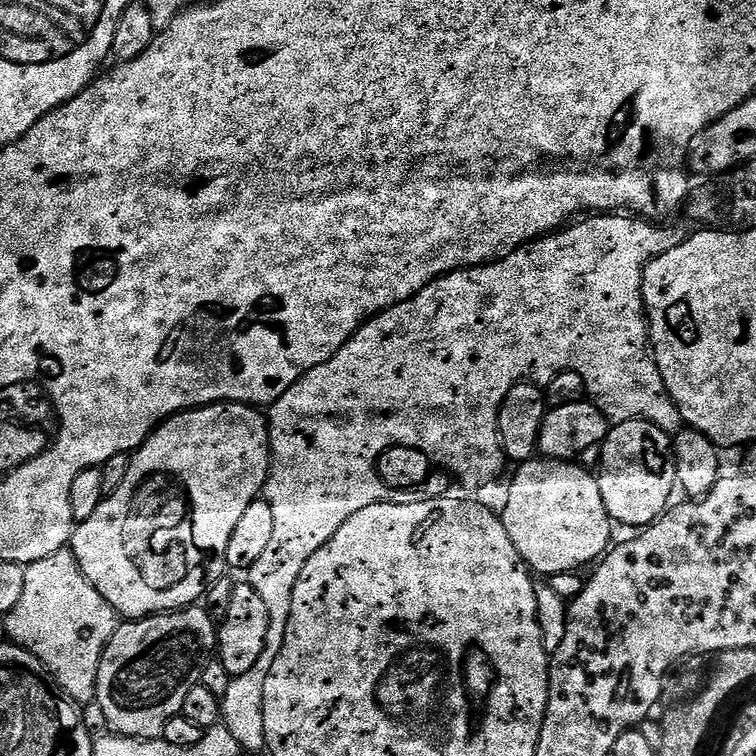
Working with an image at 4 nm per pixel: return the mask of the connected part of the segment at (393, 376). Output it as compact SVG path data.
M592 214L587 218L577 219L569 223L563 230L557 230L549 235L542 236L538 240L531 240L518 250L514 250L506 258L496 260L492 264L481 264L478 268L460 268L456 272L447 272L436 280L431 280L418 294L414 294L406 302L395 304L393 308L387 308L385 312L379 312L372 319L367 320L361 328L322 366L314 366L282 398L278 398L267 409L268 437L270 438L270 450L272 451L272 465L268 471L268 481L264 483L262 498L270 506L274 514L274 538L266 545L266 550L258 557L258 562L247 569L246 580L252 585L256 593L266 602L266 610L270 614L270 631L266 634L266 650L254 662L251 670L246 674L238 674L232 677L230 686L226 686L226 694L220 697L220 719L226 730L234 734L238 746L245 753L261 752L266 749L266 734L264 733L264 707L262 706L262 694L266 690L266 677L274 666L274 658L278 658L278 650L282 650L282 642L286 638L286 626L290 622L290 606L294 598L294 586L306 570L306 562L338 534L342 522L346 518L358 514L358 510L366 510L366 506L383 504L386 500L386 489L380 473L376 470L376 464L380 456L386 450L394 446L414 446L414 450L422 450L422 454L432 457L438 462L439 467L454 478L455 483L464 488L484 488L492 484L504 472L506 455L504 446L500 442L500 408L504 405L506 394L515 384L531 382L541 386L547 386L559 372L576 372L584 383L587 399L602 410L604 417L612 424L621 424L623 420L645 420L654 426L658 426L664 432L675 434L680 431L682 421L680 411L670 398L666 386L662 382L662 374L656 365L656 359L652 357L652 345L648 339L648 316L644 313L644 295L642 294L642 282L644 271L648 263L655 256L660 256L666 250L678 246L683 240L688 239L690 228L684 224L676 224L673 228L657 226L653 221L643 219L635 214Z

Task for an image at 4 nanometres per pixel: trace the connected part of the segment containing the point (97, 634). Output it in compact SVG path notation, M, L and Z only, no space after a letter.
M71 547L27 565L24 573L26 586L22 590L22 599L2 620L8 631L7 639L37 656L77 704L91 705L96 699L102 654L118 627L115 610L98 590L94 590L94 586L90 586Z

